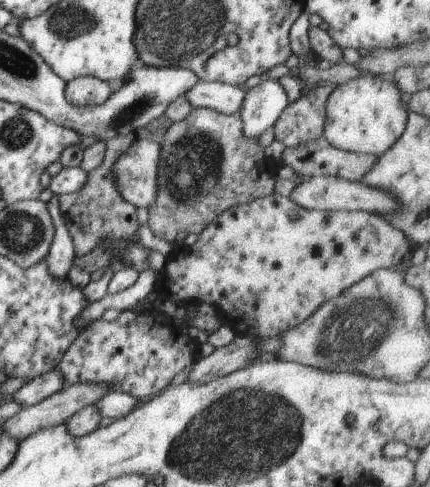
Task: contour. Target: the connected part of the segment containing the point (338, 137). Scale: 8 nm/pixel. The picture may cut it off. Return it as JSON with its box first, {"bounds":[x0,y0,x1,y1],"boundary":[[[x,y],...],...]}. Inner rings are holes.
{"bounds":[325,75,408,157],"boundary":[[[361,75],[333,88],[325,104],[326,140],[343,151],[381,157],[407,127],[408,106],[402,101],[402,91],[391,77]]]}

